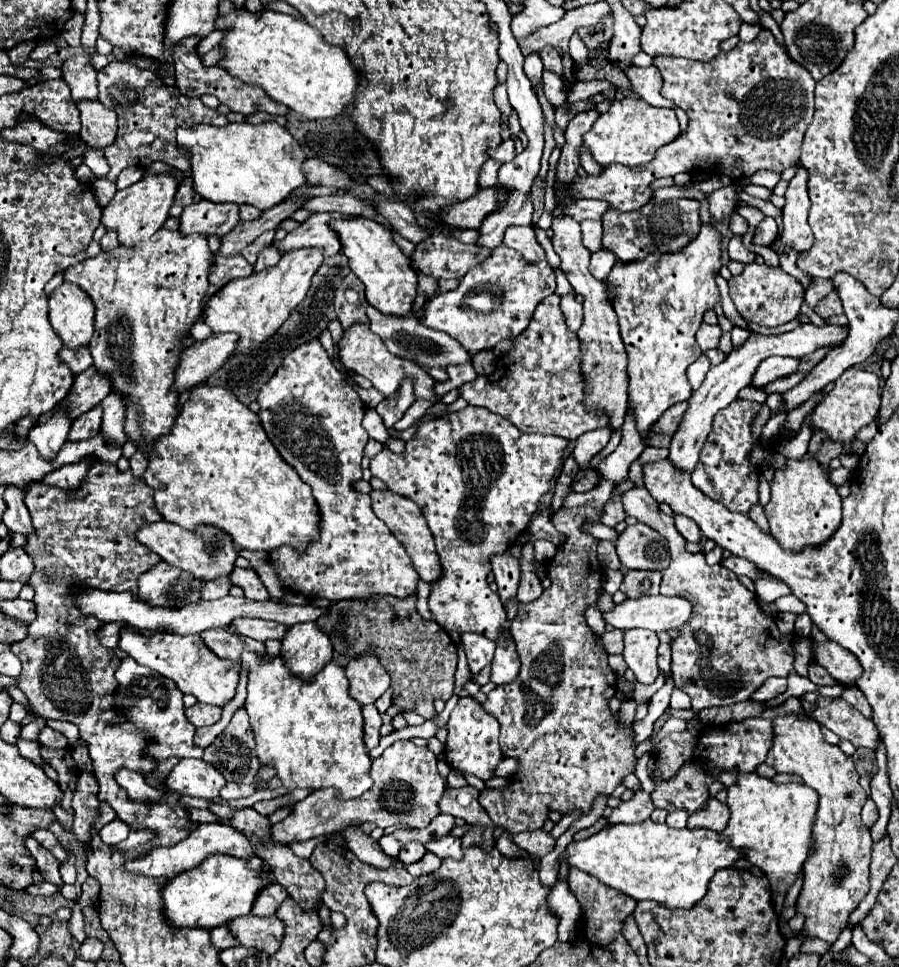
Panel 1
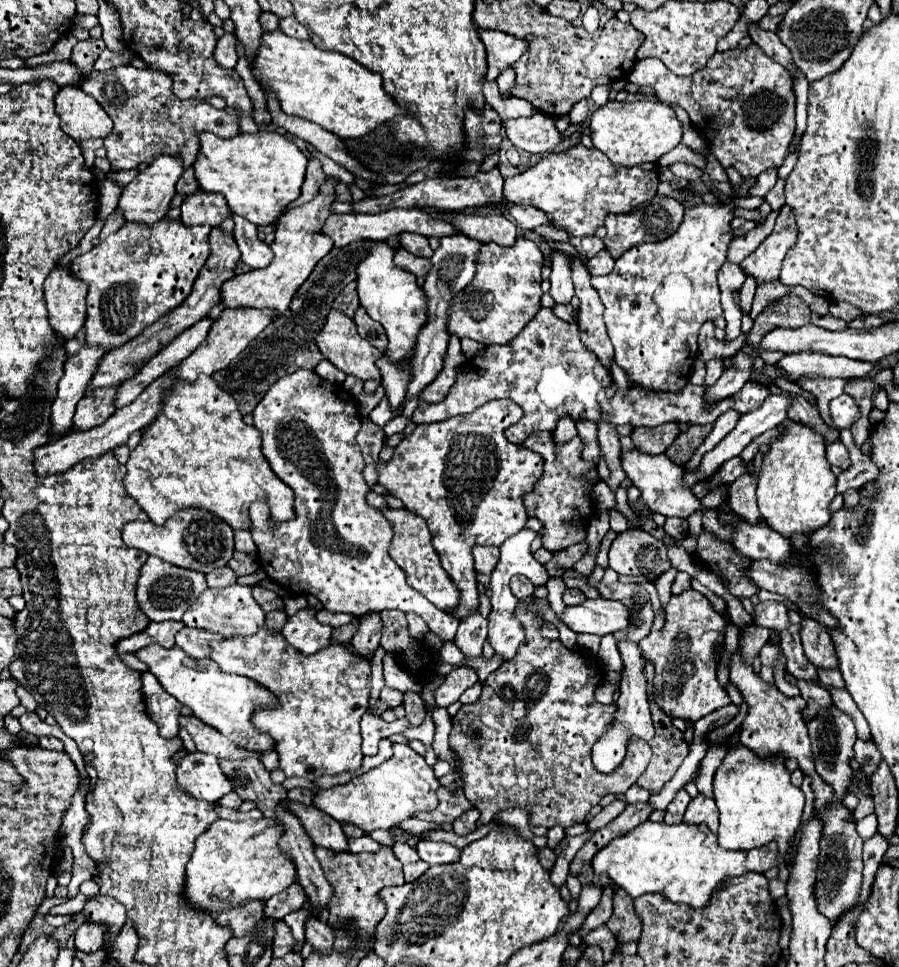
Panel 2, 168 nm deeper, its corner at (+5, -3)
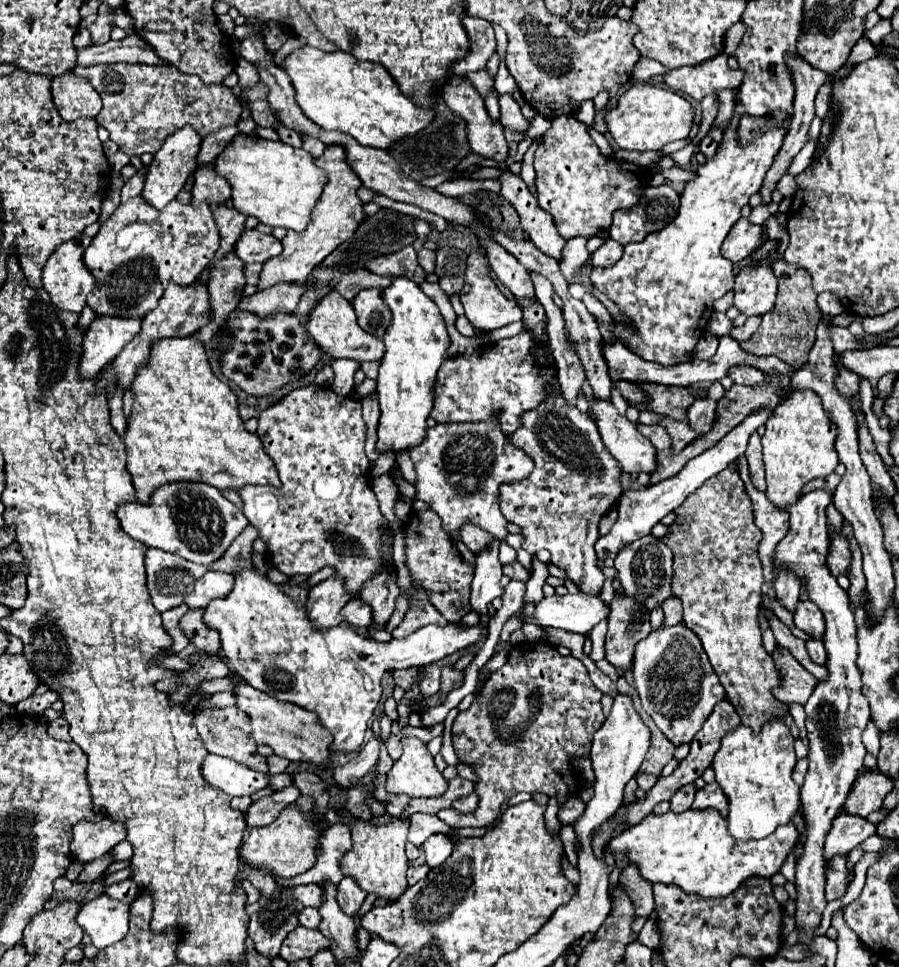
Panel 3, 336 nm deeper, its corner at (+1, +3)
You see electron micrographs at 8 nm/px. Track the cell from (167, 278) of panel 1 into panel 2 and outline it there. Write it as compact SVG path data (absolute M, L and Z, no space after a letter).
M163 218L155 226L131 224L127 222L119 232L107 236L93 250L79 256L71 264L71 274L87 284L87 320L85 320L85 340L87 346L99 346L105 350L121 348L127 340L139 336L149 324L175 310L187 296L195 284L195 276L203 268L209 256L209 232L211 226L183 226L181 220Z

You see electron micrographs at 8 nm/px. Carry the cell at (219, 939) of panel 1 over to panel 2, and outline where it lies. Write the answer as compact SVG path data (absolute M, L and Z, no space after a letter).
M251 902L243 904L239 908L233 908L231 912L221 912L215 916L215 922L219 926L227 926L235 938L245 936L255 928L255 924L263 918L263 902Z

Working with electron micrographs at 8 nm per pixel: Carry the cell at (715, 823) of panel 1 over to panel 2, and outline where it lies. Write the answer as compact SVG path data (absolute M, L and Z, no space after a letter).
M699 794L695 800L689 802L683 822L685 824L705 824L713 834L717 834L719 812L715 808L715 800Z

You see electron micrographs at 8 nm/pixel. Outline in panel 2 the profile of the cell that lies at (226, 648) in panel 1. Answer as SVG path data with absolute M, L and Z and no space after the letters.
M183 628L179 634L177 634L177 646L183 648L185 654L193 656L195 660L205 660L209 658L211 654L211 648L209 644L215 640L215 636L211 632L203 632L203 630L197 630L197 628Z

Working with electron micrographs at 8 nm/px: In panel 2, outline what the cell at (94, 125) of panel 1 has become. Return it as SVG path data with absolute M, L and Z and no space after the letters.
M63 86L55 98L55 108L61 116L61 128L77 142L105 140L111 134L111 118L79 86Z

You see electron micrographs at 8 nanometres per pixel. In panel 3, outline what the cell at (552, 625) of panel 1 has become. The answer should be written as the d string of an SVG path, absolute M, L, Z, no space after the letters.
M525 642L515 646L509 652L505 666L489 676L471 708L459 712L453 722L453 748L457 758L471 766L481 778L481 782L475 784L479 806L471 814L462 814L450 807L440 810L437 816L451 828L487 826L499 816L499 806L519 792L543 792L547 796L557 796L559 804L563 804L581 778L579 772L575 772L575 768L569 764L569 758L589 756L591 738L605 720L601 712L601 696L603 694L591 682L581 660L561 656L547 642Z

